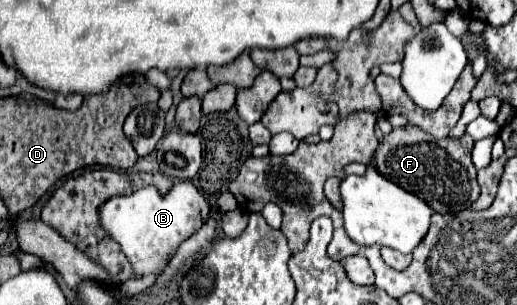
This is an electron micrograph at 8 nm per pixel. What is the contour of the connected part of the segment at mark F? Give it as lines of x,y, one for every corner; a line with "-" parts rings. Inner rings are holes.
404,125
384,137
382,145
376,149
374,161
384,177
424,199
436,213
458,213
462,209
468,209
480,195
470,151
472,139
468,135
462,135
460,139
446,137
438,141
420,127

